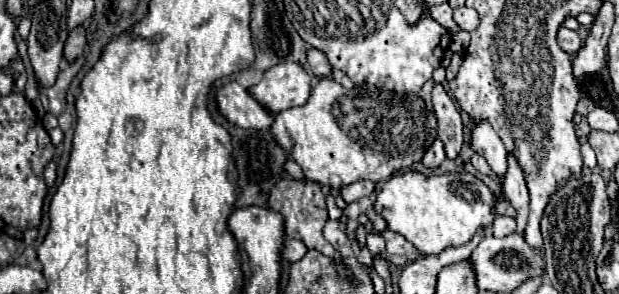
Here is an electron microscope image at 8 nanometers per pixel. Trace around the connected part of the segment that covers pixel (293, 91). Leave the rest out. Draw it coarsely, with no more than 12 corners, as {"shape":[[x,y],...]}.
{"shape":[[277,63],[247,91],[261,107],[303,105],[313,75],[299,63]]}

